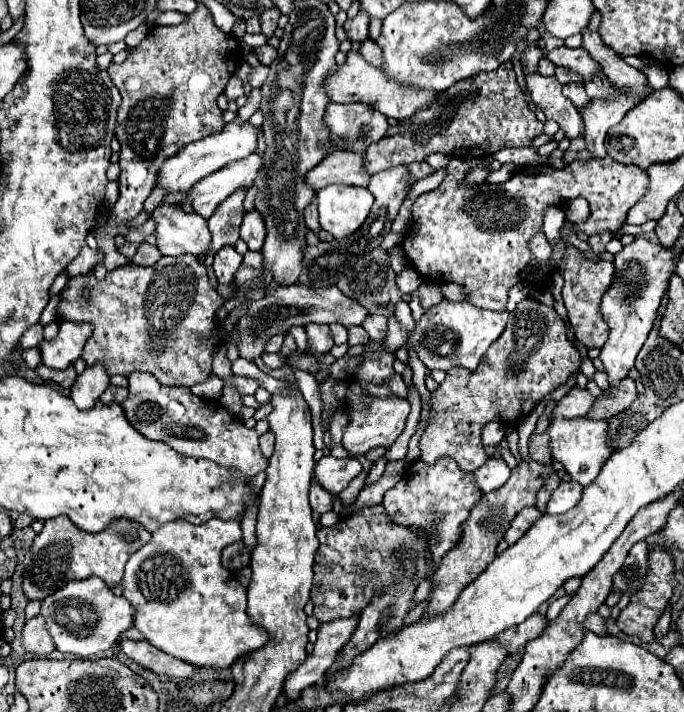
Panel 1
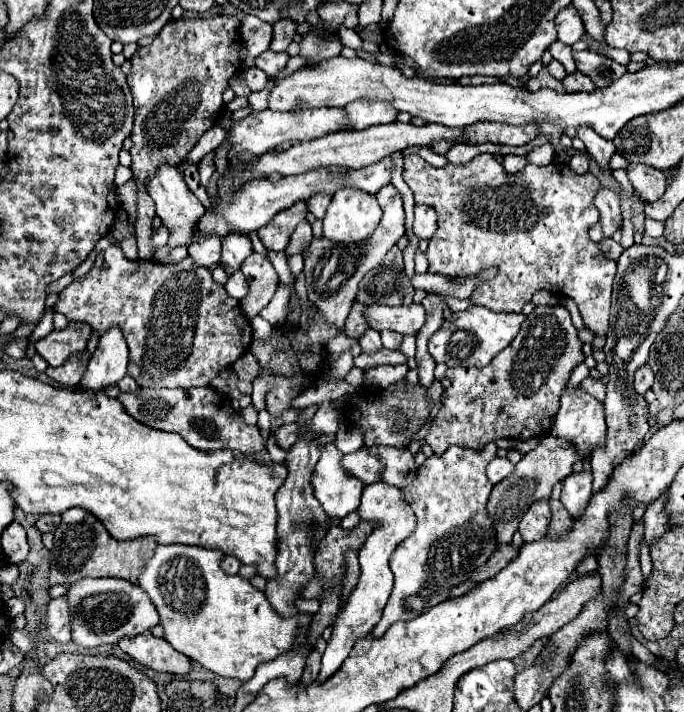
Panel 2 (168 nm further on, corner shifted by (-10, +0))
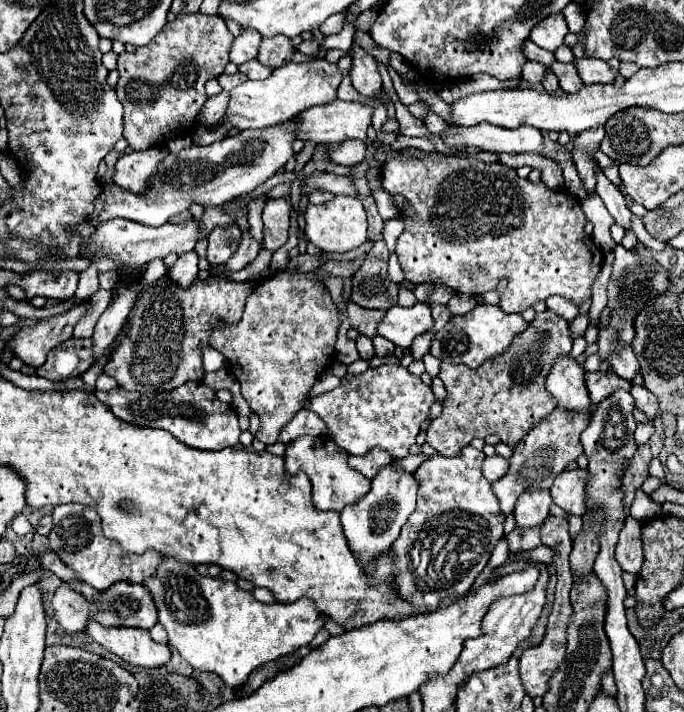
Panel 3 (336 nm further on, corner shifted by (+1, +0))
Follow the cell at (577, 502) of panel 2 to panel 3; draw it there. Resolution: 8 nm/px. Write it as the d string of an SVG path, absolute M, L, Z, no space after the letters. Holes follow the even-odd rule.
M575 469L575 471L563 471L557 475L551 495L553 503L565 509L569 515L583 515L587 509L587 493L585 487L589 483L589 471L587 469Z

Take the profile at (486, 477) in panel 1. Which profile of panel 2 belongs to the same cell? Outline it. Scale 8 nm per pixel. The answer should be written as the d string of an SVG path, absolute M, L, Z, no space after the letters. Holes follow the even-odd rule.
M496 457L496 459L492 459L490 461L490 465L488 465L488 469L486 469L486 473L488 473L488 479L496 485L496 483L500 483L502 479L506 479L510 473L514 471L514 465L504 457Z

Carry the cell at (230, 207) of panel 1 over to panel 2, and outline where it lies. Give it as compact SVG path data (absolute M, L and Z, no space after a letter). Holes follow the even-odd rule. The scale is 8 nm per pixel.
M216 235L202 237L198 243L188 247L188 253L196 261L196 265L212 267L214 263L220 261L220 243L222 243L222 237L216 237Z

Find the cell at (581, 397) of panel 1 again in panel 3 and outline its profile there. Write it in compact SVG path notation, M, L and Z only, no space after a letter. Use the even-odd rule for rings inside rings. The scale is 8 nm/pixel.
M609 371L587 373L585 379L587 379L587 389L589 389L589 395L591 395L593 405L597 405L599 401L607 399L607 397L613 395L617 389L625 389L625 391L631 389L631 381L621 379L621 377L615 375L613 371L611 371L611 373L609 373Z

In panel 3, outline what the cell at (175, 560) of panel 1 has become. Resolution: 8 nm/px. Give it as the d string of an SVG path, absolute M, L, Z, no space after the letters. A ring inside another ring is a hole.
M165 557L163 563L159 565L157 573L151 579L145 579L143 585L151 591L155 603L157 603L159 623L169 633L169 645L175 647L181 653L181 657L187 663L191 663L193 669L217 673L233 689L241 687L247 681L249 673L253 669L257 669L259 665L271 663L299 647L309 645L313 641L315 633L325 623L325 615L307 597L301 597L295 603L271 603L271 605L261 603L251 593L239 589L235 583L229 583L229 581L223 581L217 577L215 579L203 577L191 565L181 563L173 557Z

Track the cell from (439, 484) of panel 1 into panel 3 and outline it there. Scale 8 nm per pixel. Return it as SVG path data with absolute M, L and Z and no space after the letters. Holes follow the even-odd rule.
M467 445L463 453L455 457L445 457L437 453L415 471L419 483L417 509L407 519L401 529L401 535L391 547L397 555L395 585L405 601L411 601L413 605L425 605L425 609L435 611L443 599L463 597L471 589L475 577L487 565L491 549L495 545L495 537L497 541L503 537L503 517L499 499L493 495L491 483L481 473L483 459L483 451L477 451L475 447ZM419 531L429 531L431 535L431 553L427 565L427 585L431 587L425 591L417 587L417 577L413 575L413 563L409 555L413 543L419 541Z

